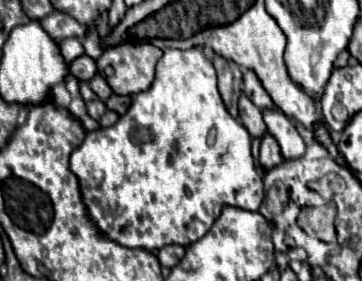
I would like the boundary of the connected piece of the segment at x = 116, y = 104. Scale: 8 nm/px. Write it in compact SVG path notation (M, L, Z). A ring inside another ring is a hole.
M111 94L107 100L105 100L107 108L109 110L115 110L117 114L124 115L131 104L131 96L119 96L119 94Z

